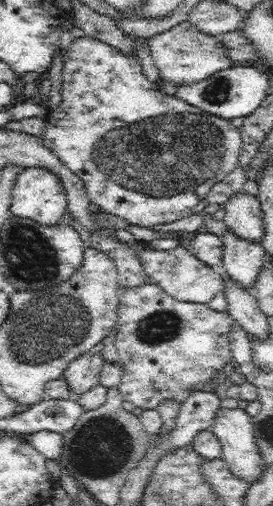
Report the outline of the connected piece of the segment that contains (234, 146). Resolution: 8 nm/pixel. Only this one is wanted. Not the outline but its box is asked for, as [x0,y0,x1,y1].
[41,37,242,228]

